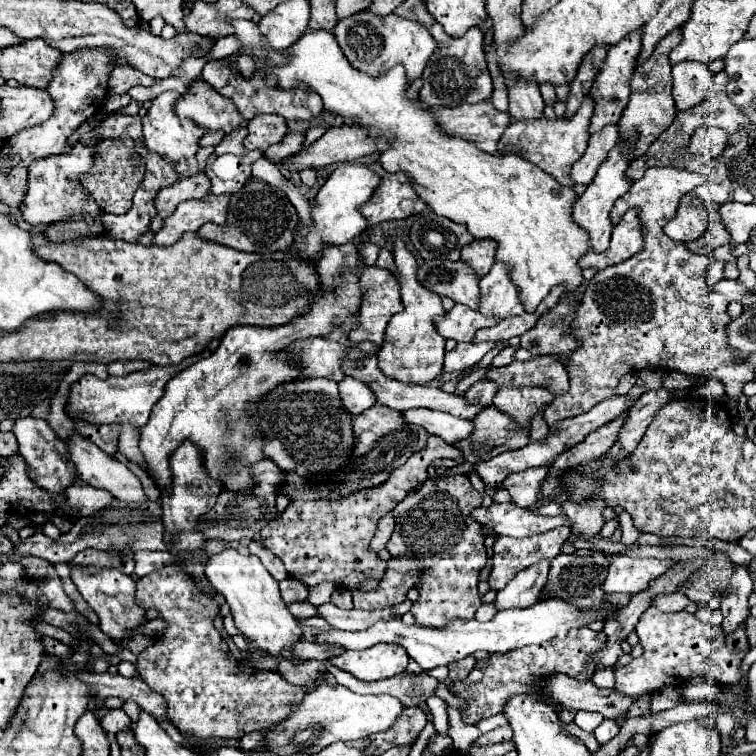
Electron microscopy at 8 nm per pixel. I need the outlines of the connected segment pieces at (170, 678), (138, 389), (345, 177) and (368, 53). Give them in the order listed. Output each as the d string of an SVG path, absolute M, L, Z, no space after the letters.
M179 564L139 578L135 602L145 610L155 608L159 618L167 624L163 638L159 640L157 636L153 644L137 656L137 670L151 690L165 696L167 716L181 734L201 740L211 736L241 738L247 732L265 730L281 722L291 714L291 706L297 706L297 702L305 698L305 688L289 684L279 672L239 666L215 628L219 606L213 604L205 592L195 588L191 576L187 576Z
M153 366L143 372L133 372L129 376L109 376L99 380L97 376L85 376L71 386L69 396L69 414L73 418L83 418L91 424L113 424L113 422L131 422L133 426L145 426L151 414L153 404L163 396L165 384L183 370L181 366Z
M353 162L339 164L333 170L333 174L327 178L327 182L321 186L315 200L311 202L313 222L315 222L313 228L311 230L299 230L299 234L295 236L295 242L289 246L289 250L295 252L297 256L317 260L319 252L321 252L319 248L323 244L347 244L347 242L353 242L355 238L359 238L369 226L367 220L363 218L363 214L359 212L359 208L367 200L371 200L379 182L381 182L381 176L365 164L353 164Z
M361 10L359 14L341 18L333 32L343 54L355 68L375 76L375 74L381 74L383 70L389 70L395 64L403 64L407 68L409 82L421 76L427 60L431 58L437 46L435 38L431 38L429 30L419 22L399 18L397 14L377 16L377 14L371 14L369 10Z

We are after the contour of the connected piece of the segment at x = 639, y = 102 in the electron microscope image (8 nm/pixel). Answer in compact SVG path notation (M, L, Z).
M675 28L671 30L671 34L667 34L653 50L653 54L637 66L635 70L635 76L631 80L631 98L629 98L629 104L619 120L619 132L621 136L625 134L639 134L635 146L631 148L629 152L629 158L635 160L639 156L643 156L643 152L651 146L651 142L661 134L665 132L671 122L675 120L675 100L671 98L671 62L669 62L669 52L681 42L683 34L681 34L681 28Z

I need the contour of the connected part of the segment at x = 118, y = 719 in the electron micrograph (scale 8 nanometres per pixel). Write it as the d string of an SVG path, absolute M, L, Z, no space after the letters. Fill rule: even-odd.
M119 708L119 710L111 710L107 716L101 718L101 726L107 734L117 734L121 730L129 730L131 728L131 718Z

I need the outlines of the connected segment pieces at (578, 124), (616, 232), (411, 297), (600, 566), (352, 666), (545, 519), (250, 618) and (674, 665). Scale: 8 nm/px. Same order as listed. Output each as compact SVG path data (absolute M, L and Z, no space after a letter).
M585 96L581 108L575 112L575 116L565 118L557 116L555 120L517 120L509 124L509 128L503 132L499 140L499 150L503 150L507 144L513 144L517 148L517 154L531 160L535 166L551 174L559 184L573 188L571 180L571 168L573 164L583 156L587 142L589 142L589 126L591 126L591 114L593 114L593 98Z
M631 208L623 214L621 222L613 228L609 248L605 252L589 250L579 260L579 266L601 270L601 268L607 268L607 266L613 266L631 258L639 250L643 250L643 224L639 218L639 210Z
M401 236L393 238L393 256L395 256L395 266L399 270L403 312L395 314L389 320L383 348L377 354L379 368L383 370L385 376L397 378L401 382L427 384L441 374L443 356L445 356L445 338L439 336L439 332L435 330L433 318L443 318L447 312L441 304L441 296L419 284L419 280L417 280L417 268L419 268L417 258L405 246Z
M575 550L571 554L559 554L551 560L549 580L545 590L541 592L539 600L545 600L545 594L553 594L555 598L561 598L573 606L579 606L581 610L603 610L603 606L613 606L605 596L605 590L601 588L603 578L607 578L607 566L609 556L599 550Z
M375 644L361 652L345 650L339 656L331 656L329 662L345 672L351 672L359 680L373 682L405 672L409 664L409 656L403 646Z
M491 504L491 508L487 508L487 510L481 506L481 508L473 510L471 516L481 524L491 526L497 534L505 534L505 536L513 536L513 538L535 536L535 534L549 532L559 526L567 526L573 532L573 522L571 522L571 518L567 518L567 514L537 516L515 504Z
M225 548L221 554L209 556L205 562L205 578L211 582L217 594L221 594L233 614L239 632L251 640L251 644L269 654L279 654L285 646L291 646L301 636L297 618L291 616L279 596L279 584L253 554L243 556L235 548Z
M651 606L637 622L635 632L643 646L643 654L633 658L627 666L613 668L615 690L633 700L653 694L663 686L683 684L695 676L711 678L717 684L735 684L741 680L741 662L751 650L745 622L735 630L735 634L723 634L723 626L707 626L685 610L667 614Z

